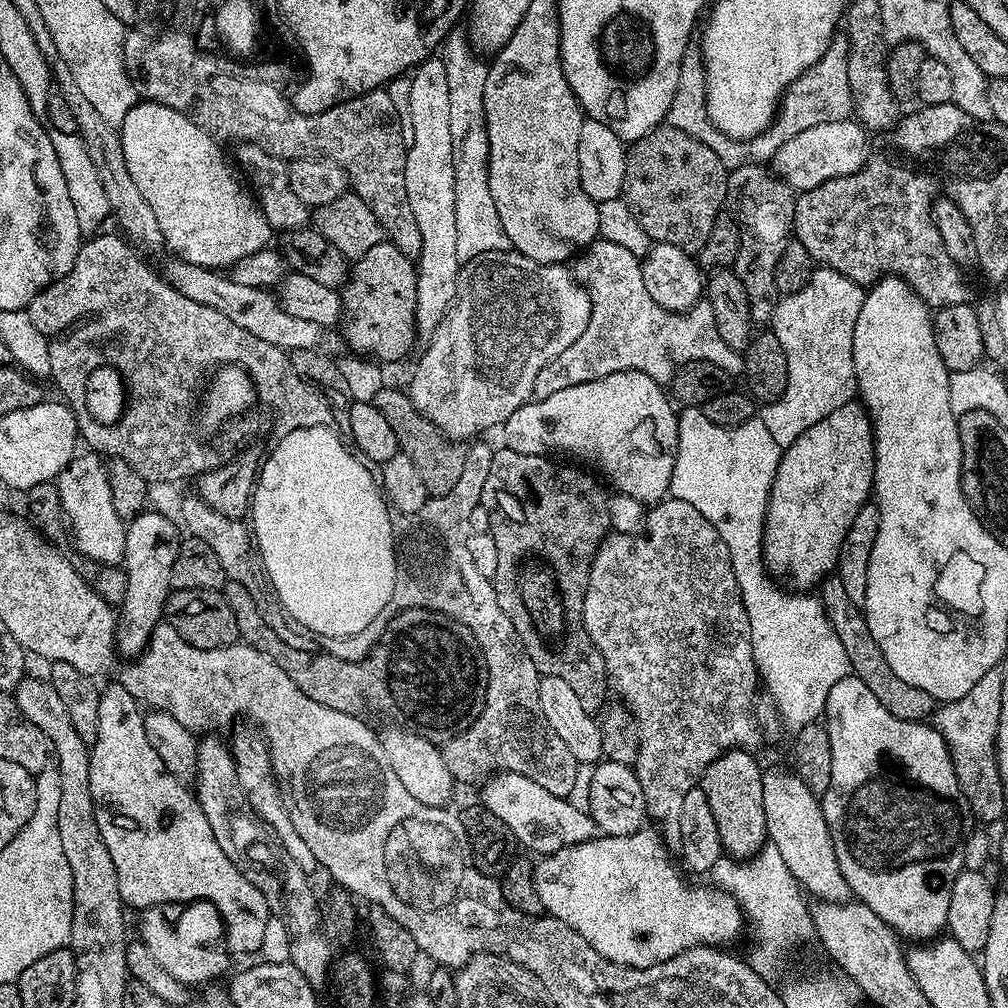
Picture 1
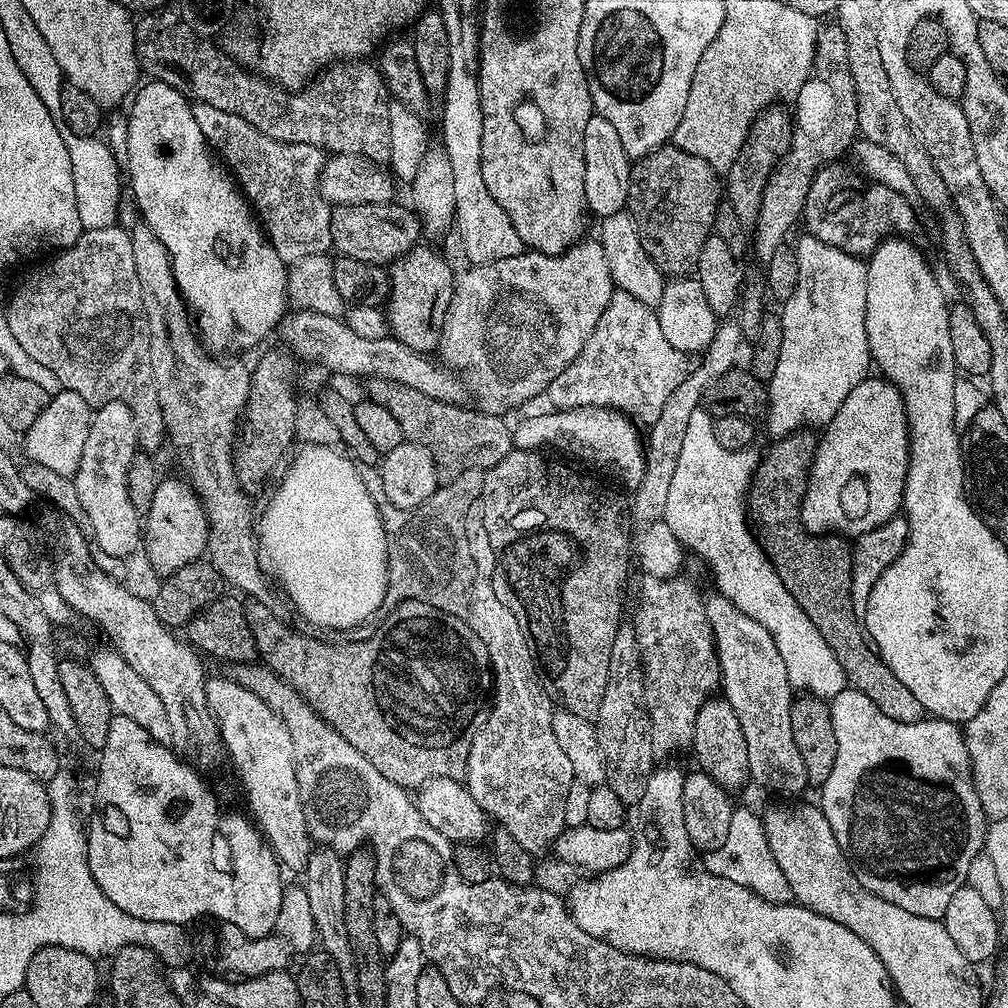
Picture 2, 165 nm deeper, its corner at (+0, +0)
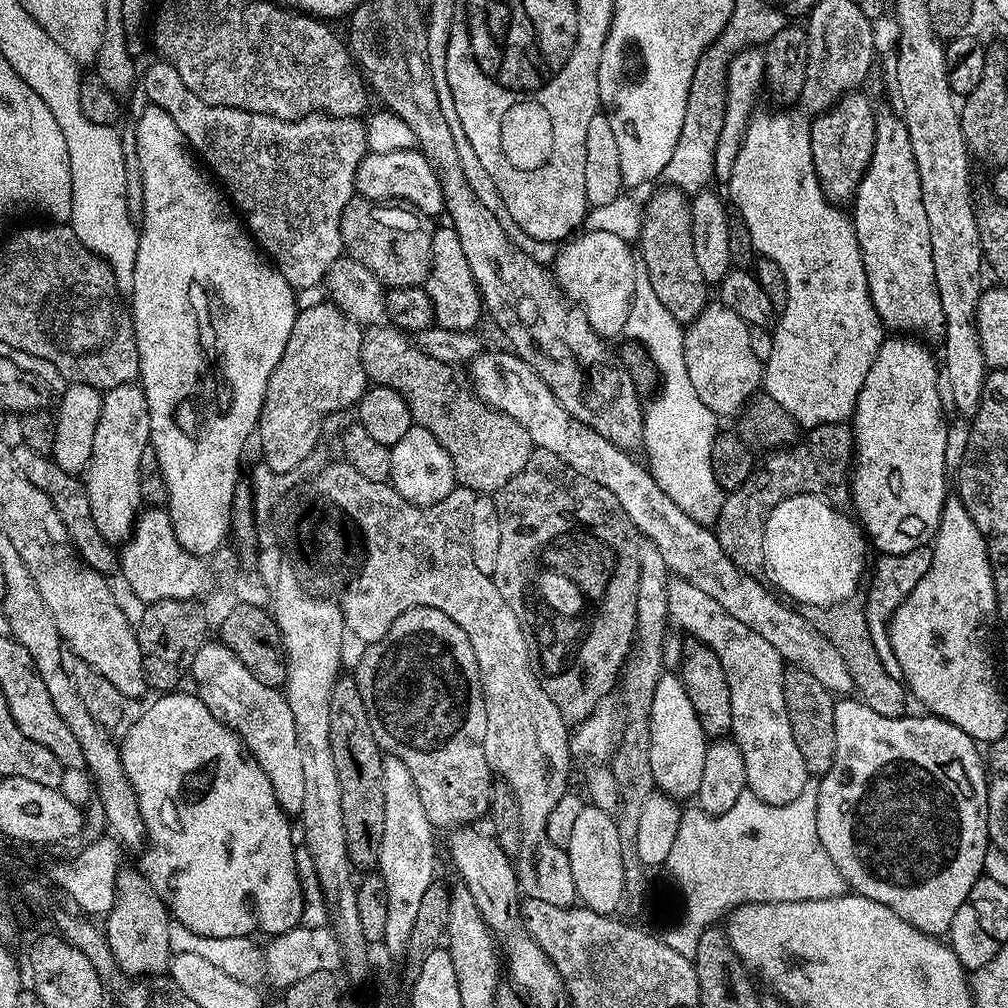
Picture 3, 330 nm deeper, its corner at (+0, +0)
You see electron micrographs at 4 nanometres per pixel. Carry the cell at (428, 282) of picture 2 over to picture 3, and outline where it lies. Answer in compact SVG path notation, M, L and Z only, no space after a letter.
M451 226L437 227L432 233L432 268L428 272L426 291L436 311L435 323L446 330L473 331L482 320L482 301L476 289L470 266L466 266L466 254L462 254L462 242Z

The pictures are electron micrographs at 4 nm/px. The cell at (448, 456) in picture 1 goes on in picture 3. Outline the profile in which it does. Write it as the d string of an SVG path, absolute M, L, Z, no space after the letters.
M391 323L369 324L363 329L363 334L360 343L362 366L369 381L375 387L389 388L402 394L406 406L410 406L413 421L419 427L430 430L430 434L434 434L434 438L438 438L442 444L442 450L446 450L450 456L459 487L468 488L477 494L495 494L502 486L506 486L506 482L510 482L510 478L514 478L514 474L522 470L522 466L526 466L534 447L530 434L526 434L526 430L522 430L514 418L482 403L471 387L456 377L457 369L453 365L438 362L438 358L430 358L430 354L423 352L410 339L409 333L401 332Z

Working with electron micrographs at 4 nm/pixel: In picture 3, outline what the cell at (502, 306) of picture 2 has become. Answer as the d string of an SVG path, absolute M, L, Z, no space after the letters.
M585 231L583 235L569 239L557 251L554 279L560 285L561 292L584 309L590 326L598 335L605 338L619 337L630 314L637 259L635 262L632 258L632 252L628 249L631 248L629 241L618 238L618 234Z

